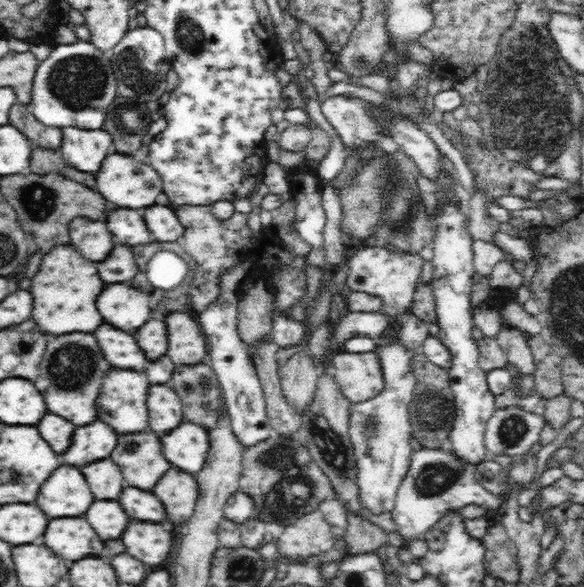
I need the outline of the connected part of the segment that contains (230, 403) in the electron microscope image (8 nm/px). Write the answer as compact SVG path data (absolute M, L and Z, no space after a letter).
M232 267L227 271L228 275L224 275L224 279L221 279L220 299L208 307L208 310L202 311L197 321L207 339L211 368L218 376L223 393L224 410L229 416L232 431L236 439L244 447L249 448L270 438L272 427L266 411L264 390L262 390L253 357L237 333L238 302L241 297L236 296L236 291L238 291L238 283L246 275L247 268Z

